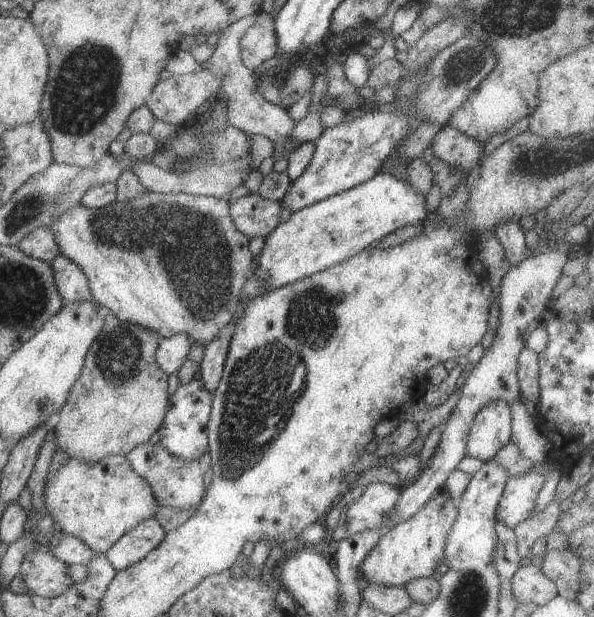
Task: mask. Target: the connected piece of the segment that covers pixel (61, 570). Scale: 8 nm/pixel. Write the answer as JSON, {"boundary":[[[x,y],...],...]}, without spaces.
{"boundary":[[[31,551],[22,560],[20,575],[29,592],[42,598],[62,595],[74,583],[68,567],[50,551]]]}

